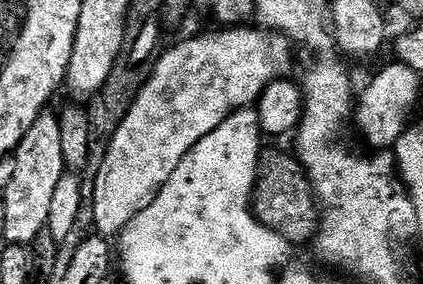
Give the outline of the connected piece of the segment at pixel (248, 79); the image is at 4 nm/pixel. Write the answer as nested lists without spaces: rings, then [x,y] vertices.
[[[239,24],[233,28],[214,28],[211,34],[198,34],[178,42],[166,55],[153,63],[154,71],[149,71],[146,83],[136,96],[128,116],[120,124],[116,136],[112,136],[110,147],[101,164],[98,174],[92,179],[94,188],[94,230],[102,236],[121,235],[125,226],[168,184],[172,172],[184,160],[184,156],[208,132],[220,128],[228,115],[243,111],[244,106],[253,107],[268,84],[285,79],[290,70],[291,39],[269,28],[253,30],[250,24]]]

